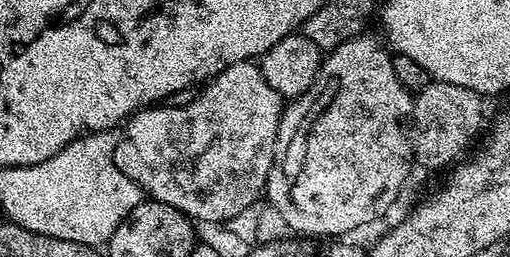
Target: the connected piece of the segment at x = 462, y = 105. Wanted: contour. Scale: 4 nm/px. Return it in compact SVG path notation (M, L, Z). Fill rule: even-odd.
M440 80L425 86L425 90L414 97L409 117L413 129L414 161L425 168L441 168L460 159L483 124L483 104L484 97L478 96L473 90L465 90L465 86L453 86Z

